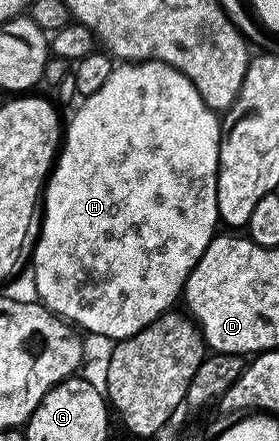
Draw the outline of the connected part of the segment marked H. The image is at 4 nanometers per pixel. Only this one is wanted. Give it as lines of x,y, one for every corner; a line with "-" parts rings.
158,60
118,63
111,78
107,78
107,83
100,90
95,90
95,94
84,97
76,108
77,113
67,120
67,127
63,132
63,147
43,189
43,215
39,220
41,237
33,248
33,284
37,287
36,299
54,316
60,316
78,329
86,328
97,336
106,336
109,342
116,342
126,340
143,330
163,313
170,311
176,305
173,304
176,300
178,303
182,299
191,270
197,265
199,258
203,258
203,250
207,250
218,231
217,171
223,124
218,113
209,108
207,102
203,102
191,78
175,70
175,66
167,66

